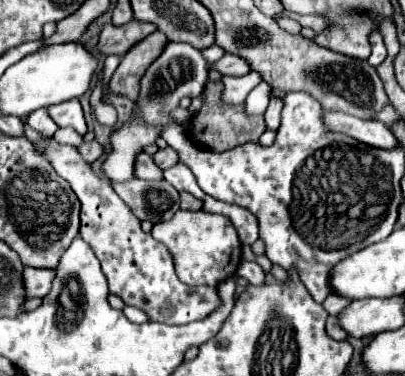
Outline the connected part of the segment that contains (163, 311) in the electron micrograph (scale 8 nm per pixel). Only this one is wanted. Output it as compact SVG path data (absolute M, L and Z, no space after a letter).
M49 139L49 143L37 143L41 151L49 155L55 171L67 179L77 199L81 201L81 237L93 247L101 269L109 283L109 293L121 297L125 305L133 305L147 313L149 321L167 325L185 325L209 317L219 305L221 297L217 287L201 285L189 287L175 275L171 253L141 229L141 221L131 213L123 199L113 191L109 181L97 177L91 167L81 159L77 147L61 145Z

